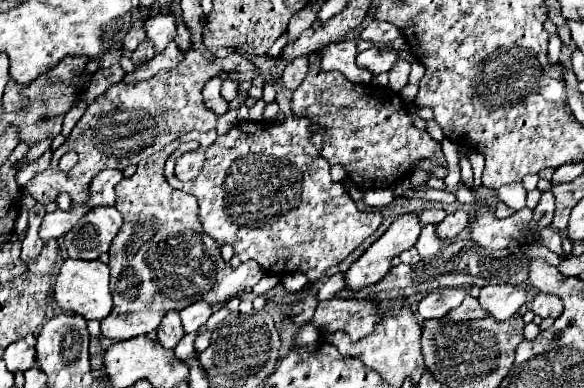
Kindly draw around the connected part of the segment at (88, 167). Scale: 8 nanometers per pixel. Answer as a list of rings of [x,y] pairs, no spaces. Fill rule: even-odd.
[[[190,51],[176,69],[160,71],[156,77],[142,81],[140,85],[118,83],[100,95],[76,123],[64,145],[54,151],[52,163],[44,173],[38,173],[24,189],[42,205],[52,203],[60,193],[68,193],[72,201],[88,201],[88,185],[102,169],[124,171],[132,163],[140,163],[152,153],[164,149],[168,143],[186,135],[188,131],[210,131],[216,129],[216,113],[204,105],[202,89],[220,73],[228,71],[252,71],[254,63],[242,53],[230,53],[224,59],[206,59],[200,51]],[[76,151],[80,161],[68,171],[58,169],[62,153]]]

